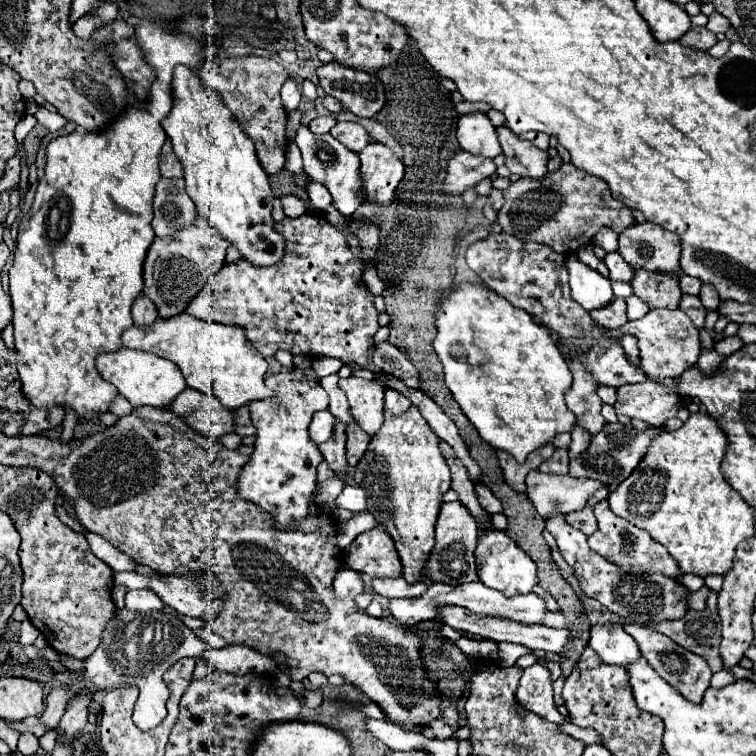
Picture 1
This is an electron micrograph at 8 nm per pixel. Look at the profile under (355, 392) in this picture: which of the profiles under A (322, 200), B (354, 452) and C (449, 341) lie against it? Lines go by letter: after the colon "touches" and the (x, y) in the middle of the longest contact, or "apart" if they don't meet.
A: apart
B: touches (364, 430)
C: apart

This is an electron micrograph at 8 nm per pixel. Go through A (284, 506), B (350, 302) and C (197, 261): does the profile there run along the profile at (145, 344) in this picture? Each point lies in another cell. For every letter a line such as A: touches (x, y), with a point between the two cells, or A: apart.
A: touches (267, 386)
B: touches (230, 324)
C: touches (171, 317)

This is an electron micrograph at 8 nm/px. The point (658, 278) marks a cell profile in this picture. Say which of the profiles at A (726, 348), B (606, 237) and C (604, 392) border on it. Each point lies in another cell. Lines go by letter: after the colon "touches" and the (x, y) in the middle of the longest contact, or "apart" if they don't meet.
A: apart
B: apart
C: apart

